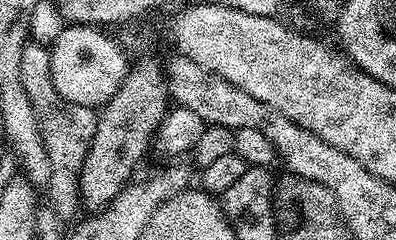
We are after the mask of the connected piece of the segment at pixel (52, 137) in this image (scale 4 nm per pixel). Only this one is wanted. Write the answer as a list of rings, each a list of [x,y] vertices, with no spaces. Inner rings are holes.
[[[26,42],[23,49],[22,83],[37,114],[43,145],[46,147],[47,157],[50,158],[50,164],[53,167],[47,184],[49,199],[54,203],[52,206],[66,217],[79,207],[77,178],[81,176],[81,166],[87,157],[87,149],[95,137],[98,112],[91,107],[71,105],[69,99],[61,96],[51,81],[48,66],[43,65],[43,47],[41,51],[40,45],[33,42]]]

